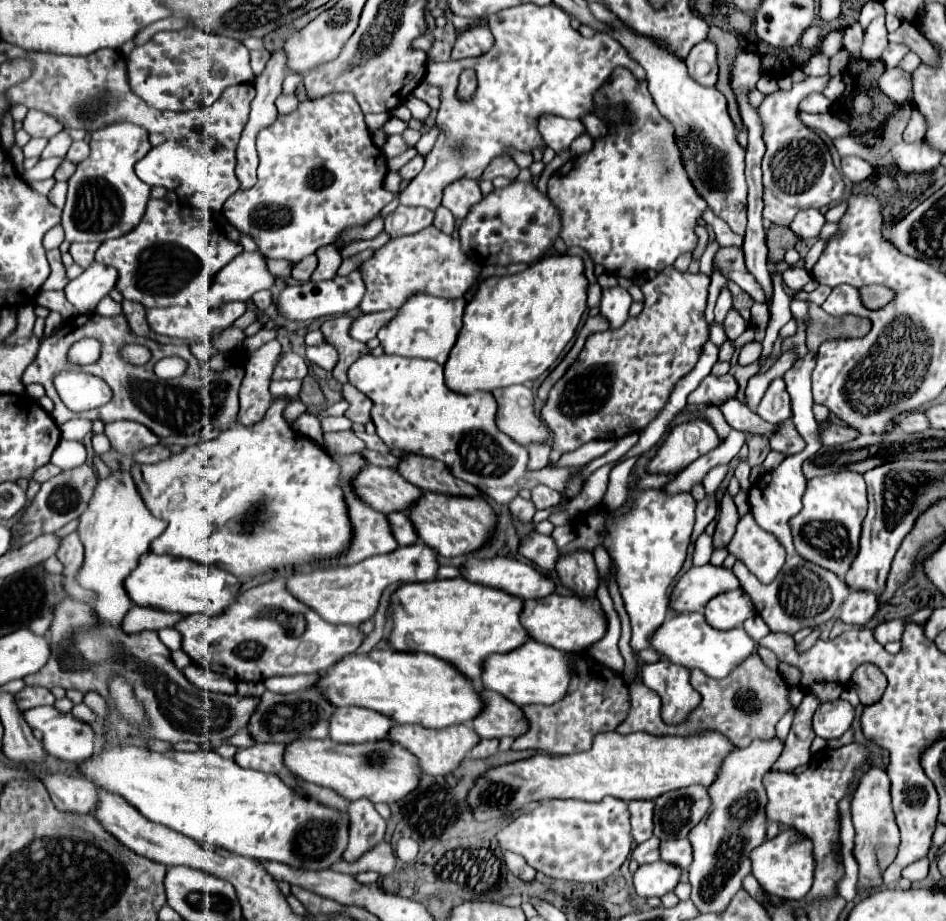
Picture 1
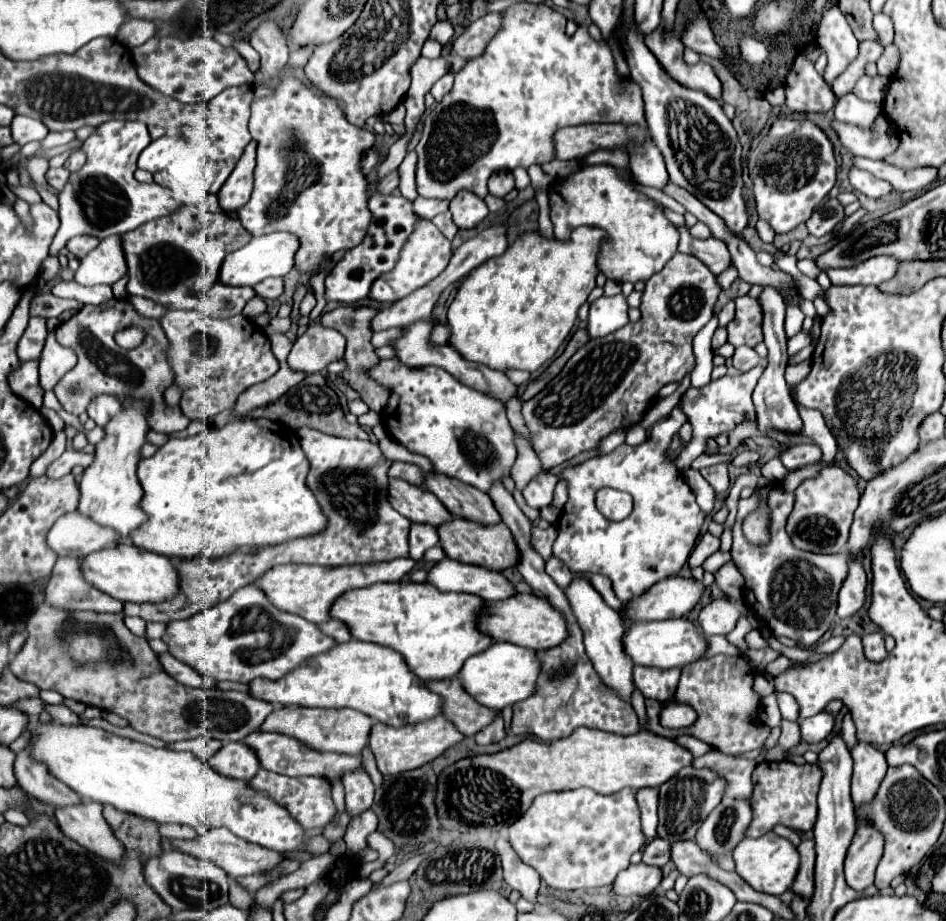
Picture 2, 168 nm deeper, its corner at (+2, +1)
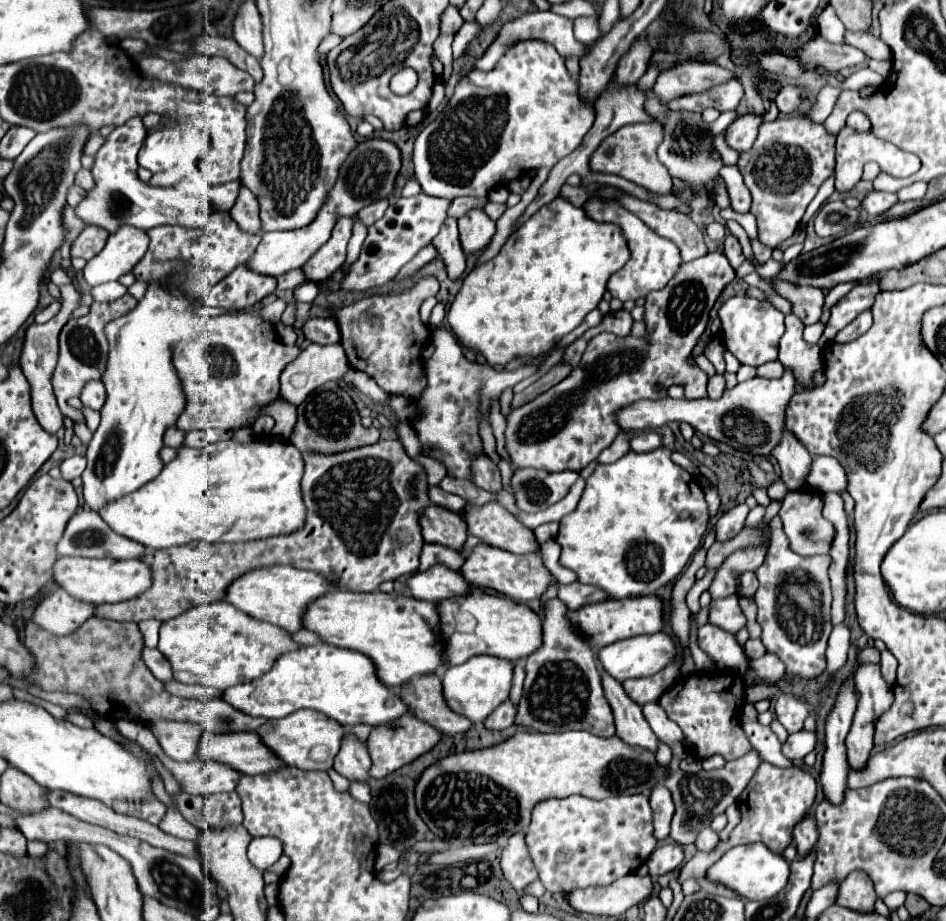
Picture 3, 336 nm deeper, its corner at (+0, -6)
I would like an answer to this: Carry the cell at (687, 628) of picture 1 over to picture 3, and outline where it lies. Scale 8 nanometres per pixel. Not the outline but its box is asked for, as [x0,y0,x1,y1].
[597,633,677,681]

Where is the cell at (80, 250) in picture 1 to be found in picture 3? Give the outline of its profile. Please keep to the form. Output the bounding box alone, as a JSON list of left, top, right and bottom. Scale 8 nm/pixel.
[71,227,109,259]

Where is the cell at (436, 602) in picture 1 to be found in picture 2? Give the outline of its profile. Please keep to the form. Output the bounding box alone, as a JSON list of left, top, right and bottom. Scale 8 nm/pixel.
[331,582,495,680]

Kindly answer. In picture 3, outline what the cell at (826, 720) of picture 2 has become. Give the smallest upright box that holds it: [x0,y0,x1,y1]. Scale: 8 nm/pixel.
[783,731,815,759]

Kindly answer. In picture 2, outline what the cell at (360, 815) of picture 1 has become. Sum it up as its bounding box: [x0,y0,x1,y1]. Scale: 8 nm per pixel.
[343,770,373,818]

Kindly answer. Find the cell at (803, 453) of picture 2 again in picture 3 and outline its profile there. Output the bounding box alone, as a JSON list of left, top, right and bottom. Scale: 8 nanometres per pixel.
[807,457,847,491]

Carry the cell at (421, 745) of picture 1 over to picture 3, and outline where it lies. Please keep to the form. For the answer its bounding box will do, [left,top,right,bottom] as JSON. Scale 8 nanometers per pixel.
[367,713,441,779]

